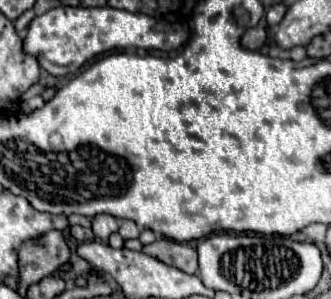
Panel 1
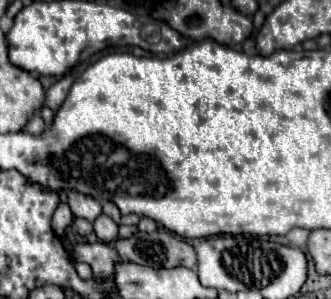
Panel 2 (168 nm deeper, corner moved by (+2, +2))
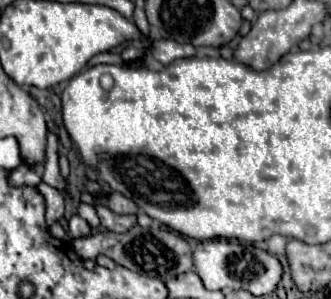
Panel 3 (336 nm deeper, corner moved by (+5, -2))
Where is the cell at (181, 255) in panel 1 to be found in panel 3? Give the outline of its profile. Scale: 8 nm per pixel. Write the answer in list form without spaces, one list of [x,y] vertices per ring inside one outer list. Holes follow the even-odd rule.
[[[134,224],[124,234],[102,230],[98,234],[94,234],[94,236],[72,240],[72,246],[74,246],[76,254],[80,258],[84,258],[84,260],[96,258],[98,254],[104,254],[104,256],[112,258],[116,264],[120,264],[120,266],[124,266],[124,268],[128,268],[132,272],[138,272],[138,274],[144,274],[144,276],[150,276],[150,278],[160,278],[164,282],[170,280],[172,276],[194,270],[192,250],[190,250],[188,242],[180,234],[172,234],[172,230],[168,230],[164,226],[142,228],[142,226]]]

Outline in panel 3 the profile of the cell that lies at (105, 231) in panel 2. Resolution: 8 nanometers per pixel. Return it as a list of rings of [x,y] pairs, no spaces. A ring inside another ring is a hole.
[[[80,204],[78,206],[78,214],[92,226],[92,228],[98,228],[100,226],[100,220],[98,220],[98,216],[96,216],[96,210],[94,210],[94,206],[88,206],[88,204]]]

